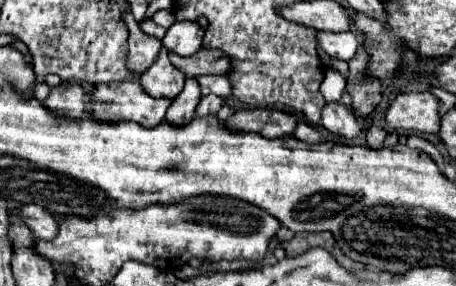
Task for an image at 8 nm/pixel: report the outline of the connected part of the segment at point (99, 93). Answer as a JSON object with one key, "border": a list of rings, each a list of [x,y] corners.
{"border":[[[126,80],[116,84],[96,84],[90,94],[90,102],[86,104],[86,110],[90,118],[96,118],[96,122],[116,124],[120,120],[128,120],[144,128],[154,128],[156,124],[160,124],[160,120],[164,120],[168,106],[170,102],[166,98],[152,98],[144,92],[144,88],[136,80]]]}

